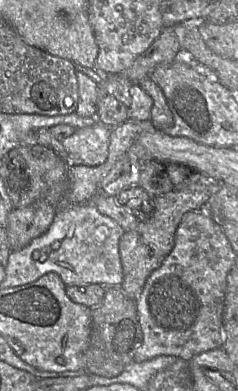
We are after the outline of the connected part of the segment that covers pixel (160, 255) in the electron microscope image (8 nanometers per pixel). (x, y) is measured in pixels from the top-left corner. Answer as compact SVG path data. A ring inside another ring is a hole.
M199 172L191 175L184 185L176 185L171 192L154 198L152 216L140 221L131 231L125 231L119 242L119 252L123 269L123 282L119 286L132 300L136 301L142 292L147 278L156 270L175 244L175 234L185 213L202 210L208 201L216 195L218 181Z

